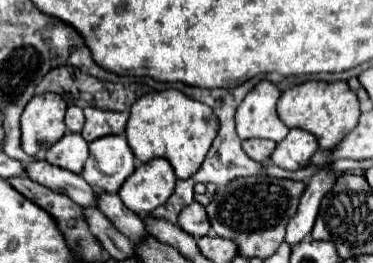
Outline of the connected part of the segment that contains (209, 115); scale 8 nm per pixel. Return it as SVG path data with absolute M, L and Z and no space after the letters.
M162 90L150 92L132 104L130 118L126 124L126 140L134 152L134 156L142 162L152 158L166 158L170 160L172 168L176 170L178 178L190 178L200 170L212 140L218 132L218 120L212 108L196 102L180 90Z

